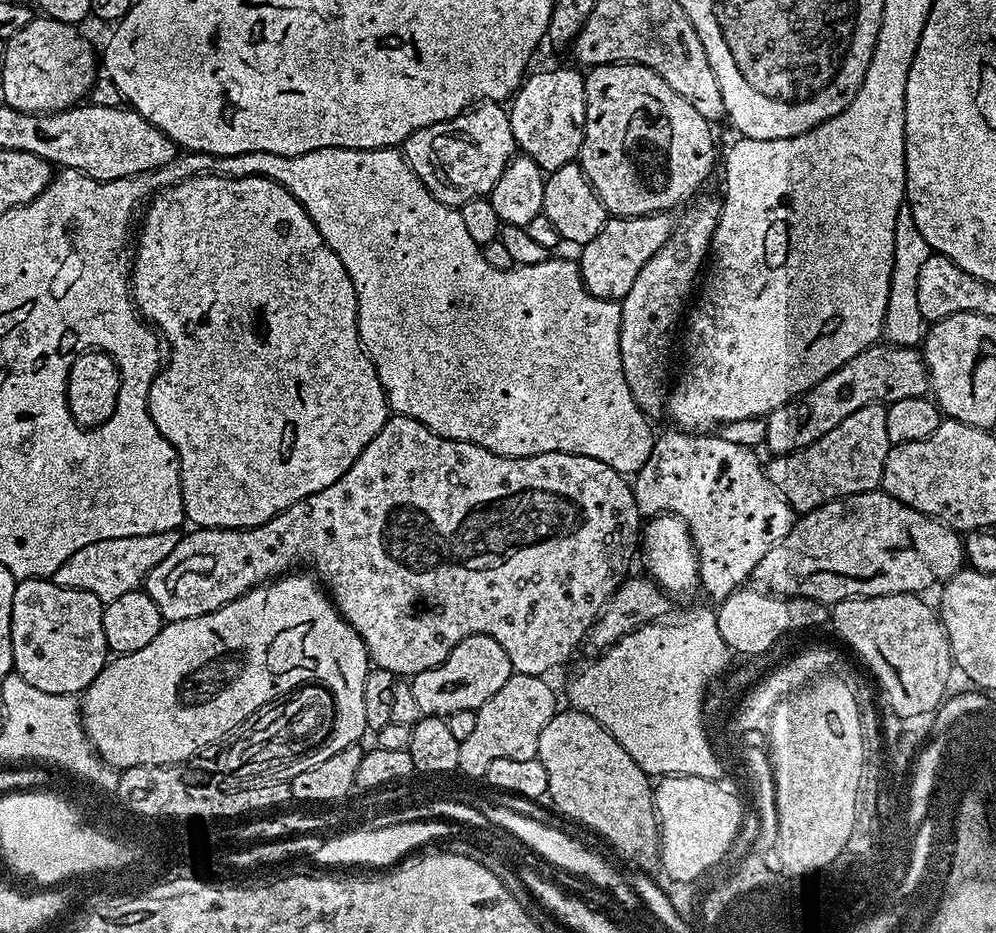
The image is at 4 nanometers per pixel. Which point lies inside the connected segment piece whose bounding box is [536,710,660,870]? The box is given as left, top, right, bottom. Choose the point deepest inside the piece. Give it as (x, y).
(591, 778)

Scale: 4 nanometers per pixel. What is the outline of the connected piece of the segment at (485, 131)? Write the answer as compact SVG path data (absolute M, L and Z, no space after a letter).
M477 103L468 111L455 116L453 120L438 122L434 126L410 134L402 145L404 160L426 186L426 190L430 190L434 198L438 198L438 202L459 208L460 205L470 202L470 198L488 196L494 190L498 178L502 178L506 166L518 152L508 114L509 109L499 103Z

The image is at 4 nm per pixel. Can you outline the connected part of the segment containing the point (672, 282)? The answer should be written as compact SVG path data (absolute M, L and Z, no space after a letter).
M701 195L696 203L675 225L672 236L642 266L641 273L630 286L630 291L620 301L619 353L622 357L623 378L630 394L649 419L655 420L667 407L668 368L666 356L672 332L680 318L688 294L702 262L707 261L713 232L720 219L722 202L716 197Z

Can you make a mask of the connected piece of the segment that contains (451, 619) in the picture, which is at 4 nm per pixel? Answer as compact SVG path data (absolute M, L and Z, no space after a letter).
M392 414L392 415L389 415L389 417L388 417L388 420L387 420L387 422L386 422L386 423L384 423L384 425L383 425L383 426L382 426L382 430L378 430L378 434L374 434L374 438L373 438L373 439L372 439L372 441L371 441L371 442L370 442L370 446L366 446L366 450L362 450L362 454L358 454L358 458L357 458L357 459L356 459L356 461L355 461L355 462L354 462L354 466L350 466L350 470L346 470L346 474L342 474L342 478L338 478L338 482L334 482L334 486L326 486L326 490L318 490L318 494L310 494L310 495L309 495L309 496L307 496L307 497L306 497L306 498L305 498L305 500L299 500L299 501L298 501L298 502L294 502L294 506L290 506L290 507L289 507L289 508L287 508L287 509L286 509L286 511L285 511L285 512L280 512L280 513L279 513L279 514L278 514L278 515L277 515L277 516L275 516L275 517L274 517L274 518L270 518L270 522L266 522L266 523L265 523L265 524L263 524L263 525L262 525L262 526L254 526L254 527L253 527L253 528L245 528L245 529L243 529L243 528L196 528L196 529L195 529L195 530L192 530L192 533L190 533L190 534L189 534L189 536L187 536L187 534L184 534L184 535L181 535L181 537L180 537L180 540L179 540L179 542L178 542L178 543L177 543L177 545L176 545L176 546L174 546L174 550L172 550L172 551L171 551L171 552L170 552L170 554L168 554L168 555L167 555L167 556L166 556L166 558L164 558L164 559L162 559L162 562L158 562L158 564L157 564L157 565L156 565L156 566L154 566L154 568L153 568L153 569L150 569L150 571L149 571L149 572L148 572L148 575L147 575L147 576L146 576L146 577L145 577L145 579L144 579L144 583L143 583L143 585L142 585L142 588L143 588L143 591L145 591L145 592L147 592L147 594L148 594L148 597L150 597L150 599L151 599L151 600L152 600L152 601L153 601L153 602L154 602L154 606L158 606L158 610L159 610L159 611L160 611L160 613L161 613L161 614L163 614L163 616L164 616L164 619L165 619L165 621L168 621L168 622L171 622L171 621L174 621L174 620L185 620L185 619L186 619L186 618L198 618L198 617L199 617L199 616L200 616L200 615L206 615L206 614L210 614L210 613L211 613L211 612L217 612L217 611L218 611L218 609L220 609L220 608L221 608L221 607L222 607L222 606L226 606L226 605L227 605L227 604L228 604L228 603L229 603L229 602L230 602L230 601L232 601L232 600L236 600L236 599L237 599L237 598L238 598L238 597L240 597L240 596L245 596L245 595L246 595L246 594L247 594L247 593L248 593L248 591L249 591L249 590L251 590L251 588L255 588L255 587L257 587L257 586L259 586L259 585L262 585L262 584L267 584L267 583L269 583L269 581L271 581L271 580L272 580L272 579L273 579L273 578L279 578L279 577L281 577L281 576L283 576L283 575L285 575L285 573L287 573L287 572L288 572L288 571L289 571L289 570L292 570L292 569L295 569L295 568L292 568L292 567L294 567L294 566L295 566L295 564L309 564L309 566L310 566L310 567L312 567L312 568L313 568L313 569L312 569L312 568L309 568L309 569L311 569L311 571L312 571L312 572L313 572L313 573L315 573L315 575L316 575L316 576L317 576L317 577L319 577L319 579L320 579L320 580L321 580L321 581L322 581L322 584L323 584L323 587L324 587L324 588L325 588L325 589L327 589L327 591L328 591L328 592L329 592L329 593L330 593L330 599L331 599L331 601L332 601L332 603L333 603L333 604L335 604L335 606L336 606L336 610L337 610L337 612L339 612L339 613L340 613L340 615L341 615L341 616L343 616L343 617L344 617L344 621L345 621L345 622L346 622L346 623L348 623L348 624L349 624L349 625L350 625L350 627L352 627L352 628L353 628L353 629L354 629L354 631L355 631L355 632L357 632L357 633L358 633L358 635L359 635L359 636L360 636L360 637L361 637L361 638L362 638L362 642L363 642L363 643L364 643L364 645L365 645L365 646L366 646L366 647L368 647L368 659L369 659L369 661L371 661L371 663L372 663L372 664L373 664L373 665L375 665L375 667L377 667L377 668L381 668L381 669L382 669L382 670L386 670L386 671L387 671L387 672L391 672L391 673L392 673L392 675L393 675L393 677L396 677L396 678L411 678L411 677L413 677L413 676L416 676L416 675L418 675L418 674L419 674L419 672L421 672L421 671L422 671L422 670L430 670L430 669L431 669L431 668L433 668L433 667L434 667L434 666L438 666L438 665L439 665L439 664L441 664L441 663L442 663L442 661L443 661L443 660L444 660L444 659L445 659L445 658L446 658L446 657L448 657L448 655L449 655L449 654L451 654L451 653L452 653L452 651L453 651L453 650L454 650L454 646L458 646L458 642L462 642L462 641L463 641L463 640L465 640L465 639L466 639L466 638L470 638L470 637L471 637L471 636L493 636L493 638L495 638L495 640L497 640L497 641L498 641L498 643L500 643L500 645L501 645L501 646L502 646L502 650L506 650L506 654L507 654L507 655L508 655L508 657L509 657L509 658L510 658L510 662L511 662L511 663L512 663L512 671L513 671L513 673L518 673L518 672L521 672L521 673L522 673L522 674L530 674L530 675L531 675L531 676L544 676L544 675L545 675L545 674L548 674L548 671L550 671L550 670L551 670L551 668L556 668L556 667L558 667L558 666L559 666L559 664L564 664L564 663L566 663L566 662L567 662L567 660L568 660L568 659L570 659L570 658L571 658L571 656L572 656L572 651L574 651L574 650L575 650L575 648L576 648L576 647L578 647L578 646L579 646L579 644L580 644L580 643L582 643L582 642L583 642L583 640L584 640L584 643L585 643L585 640L586 640L586 637L587 637L587 636L588 636L588 635L589 635L589 633L591 633L591 632L592 632L592 631L593 631L593 628L594 628L594 625L595 625L595 624L596 624L596 623L597 623L597 621L599 621L599 619L600 619L600 617L601 617L601 615L602 615L602 613L603 613L603 611L604 611L604 609L605 609L605 607L606 607L606 605L607 605L607 603L608 603L608 601L609 601L609 600L611 600L611 599L612 599L612 597L613 597L613 595L614 595L614 593L615 593L615 592L617 592L617 591L618 591L618 590L619 590L619 589L620 589L620 586L621 586L621 584L623 584L623 583L624 583L624 581L625 581L625 579L626 579L626 577L627 577L627 576L628 576L628 575L629 575L629 572L628 572L628 567L630 567L630 566L631 566L631 564L632 564L632 555L634 555L634 554L635 554L635 552L636 552L636 555L637 555L637 552L638 552L638 545L639 545L639 544L640 544L640 543L641 543L641 540L642 540L642 515L641 515L641 512L640 512L640 510L639 510L639 508L638 508L638 502L636 502L636 501L635 501L635 494L634 494L634 492L633 492L633 485L632 485L632 484L631 484L631 483L629 483L629 481L628 481L628 480L627 480L627 482L626 482L626 481L624 481L624 480L627 480L627 479L625 479L625 477L624 477L624 476L623 476L623 475L621 475L621 473L619 473L619 472L615 472L615 470L614 470L614 469L612 469L612 468L611 468L611 467L610 467L610 466L606 466L606 462L598 462L598 458L586 458L586 457L585 457L585 456L575 456L575 455L574 455L574 454L562 454L562 453L561 453L561 452L551 452L551 453L550 453L550 454L534 454L534 455L533 455L533 456L499 456L499 455L498 455L498 454L494 454L494 453L493 453L493 452L491 452L491 451L490 451L490 450L486 450L486 449L485 449L485 448L483 448L483 447L482 447L482 446L478 446L478 445L477 445L477 444L475 444L475 443L474 443L474 442L458 442L458 441L457 441L457 440L451 440L451 439L450 439L450 438L442 438L442 437L441 437L441 436L439 436L439 435L438 435L438 434L434 434L434 430L430 430L430 429L429 429L429 428L427 428L427 427L426 427L426 426L422 426L422 422L418 422L418 421L417 421L417 420L415 420L415 419L414 419L414 418L410 418L410 417L409 417L409 416L397 416L397 415L395 415L395 414Z

